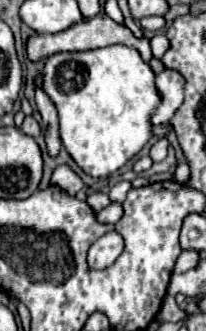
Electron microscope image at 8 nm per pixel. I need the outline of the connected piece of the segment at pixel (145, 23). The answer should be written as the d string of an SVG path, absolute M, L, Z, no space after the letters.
M149 16L141 19L141 26L150 31L156 31L166 25L166 20L162 16Z

